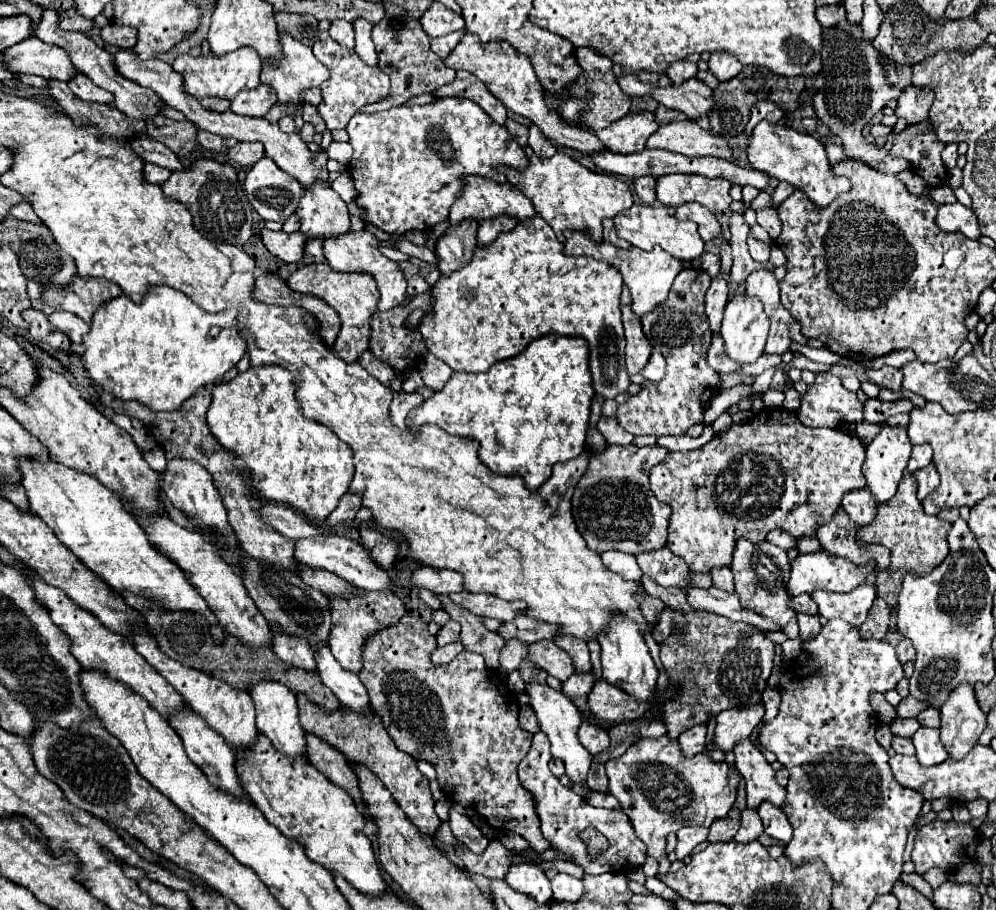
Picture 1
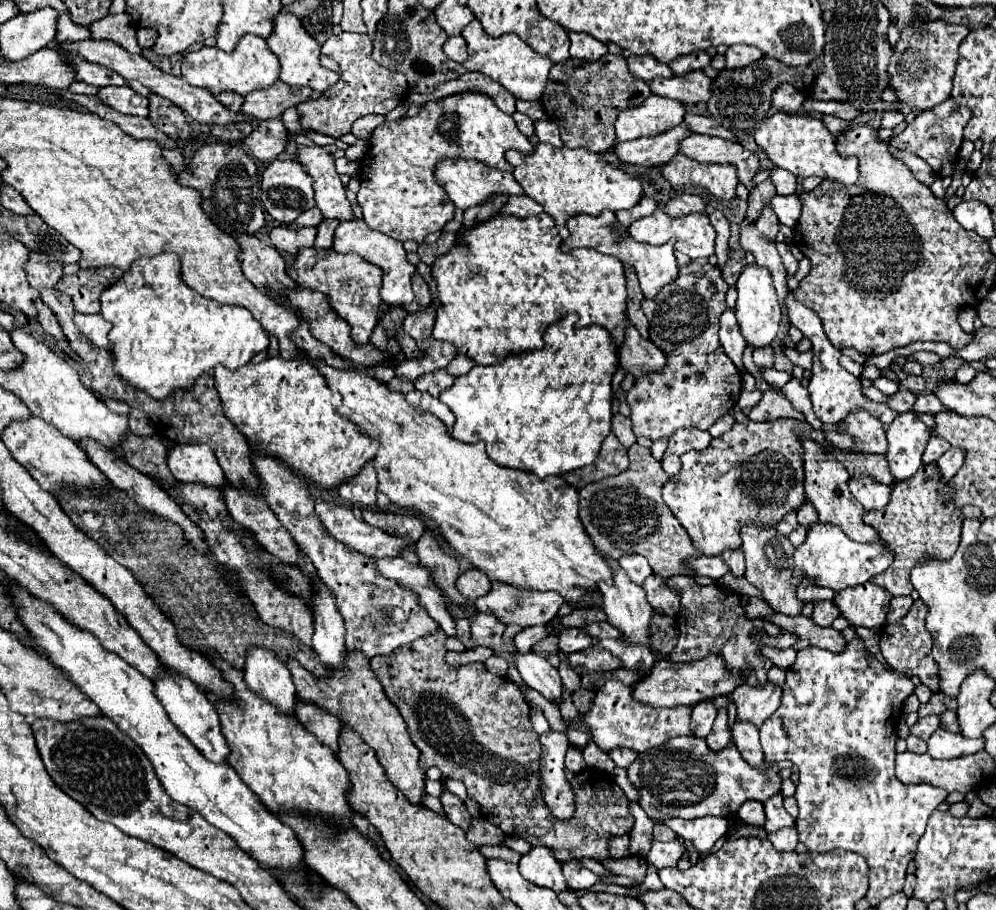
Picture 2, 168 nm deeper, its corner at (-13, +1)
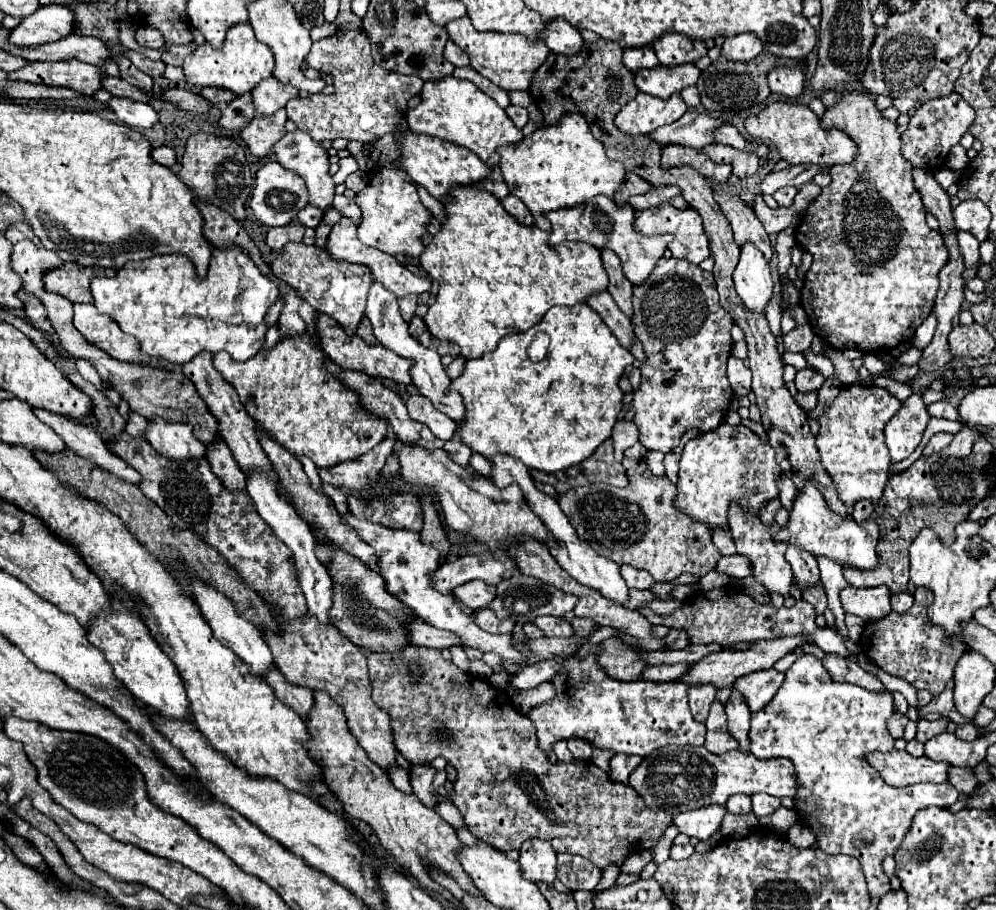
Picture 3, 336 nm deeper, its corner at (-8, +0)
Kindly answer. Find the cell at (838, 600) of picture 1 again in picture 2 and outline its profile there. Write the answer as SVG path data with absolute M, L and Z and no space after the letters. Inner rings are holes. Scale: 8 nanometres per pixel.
M868 581L864 585L838 591L834 605L852 625L878 629L884 625L886 613L890 609L890 599L892 595L886 589Z

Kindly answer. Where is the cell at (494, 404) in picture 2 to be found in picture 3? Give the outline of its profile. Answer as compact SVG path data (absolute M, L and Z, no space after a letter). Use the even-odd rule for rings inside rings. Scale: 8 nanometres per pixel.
M585 302L573 308L555 306L533 330L509 334L495 352L467 360L463 374L451 380L467 406L467 420L459 426L461 440L485 458L501 452L533 470L559 472L581 464L611 436L625 396L619 380L633 360ZM541 330L551 336L551 344L541 362L531 362L527 348Z

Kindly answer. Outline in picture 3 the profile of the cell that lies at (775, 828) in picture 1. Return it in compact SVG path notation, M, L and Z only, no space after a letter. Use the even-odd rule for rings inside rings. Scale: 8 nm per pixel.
M753 794L751 796L751 806L753 806L755 816L761 818L761 816L773 814L781 806L781 800L775 798L775 796L769 796L769 794Z

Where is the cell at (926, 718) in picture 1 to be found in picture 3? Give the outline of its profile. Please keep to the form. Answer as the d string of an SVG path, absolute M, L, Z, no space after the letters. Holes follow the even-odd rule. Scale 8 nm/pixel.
M963 724L963 726L957 726L957 730L955 730L955 736L957 738L961 738L961 740L975 740L977 736L979 736L979 732L977 732L977 728L973 726L973 724Z

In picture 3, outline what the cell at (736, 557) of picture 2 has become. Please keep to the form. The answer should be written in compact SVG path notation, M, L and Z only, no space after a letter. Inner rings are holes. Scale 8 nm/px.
M715 528L715 530L713 530L713 544L721 550L721 554L723 554L723 556L731 556L731 554L735 554L735 552L737 552L729 530Z

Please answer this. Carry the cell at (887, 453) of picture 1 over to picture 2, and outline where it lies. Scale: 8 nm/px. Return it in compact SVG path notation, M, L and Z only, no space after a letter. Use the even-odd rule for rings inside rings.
M900 413L886 431L888 451L886 461L894 483L912 477L922 465L922 453L930 439L928 427L918 419L916 413Z

